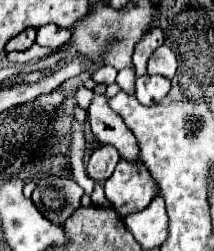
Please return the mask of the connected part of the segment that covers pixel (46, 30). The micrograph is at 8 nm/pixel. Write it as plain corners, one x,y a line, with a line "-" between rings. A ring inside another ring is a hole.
47,24
47,26
41,26
37,30
37,44
39,46
49,46
49,48
59,48
63,46
67,40
71,40
71,30
65,30
65,28
59,28
55,24

